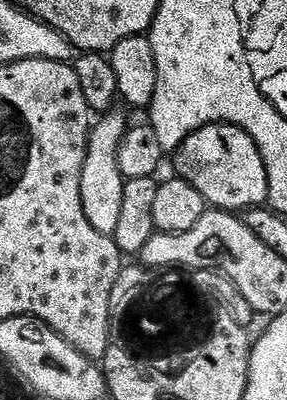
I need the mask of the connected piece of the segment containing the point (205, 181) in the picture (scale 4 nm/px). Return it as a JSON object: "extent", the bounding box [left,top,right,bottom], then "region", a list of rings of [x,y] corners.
{"extent":[173,122,270,212],"region":[[[226,122],[202,126],[180,144],[173,158],[173,173],[192,184],[211,207],[227,212],[245,212],[267,205],[270,196],[268,172],[260,148],[256,148],[252,136],[238,126],[229,126]]]}

